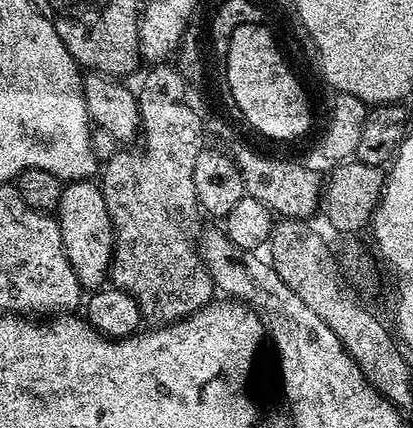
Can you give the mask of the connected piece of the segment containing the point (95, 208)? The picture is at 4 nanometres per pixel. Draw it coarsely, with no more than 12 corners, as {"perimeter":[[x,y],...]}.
{"perimeter":[[93,179],[67,183],[56,219],[86,290],[103,287],[114,227]]}

